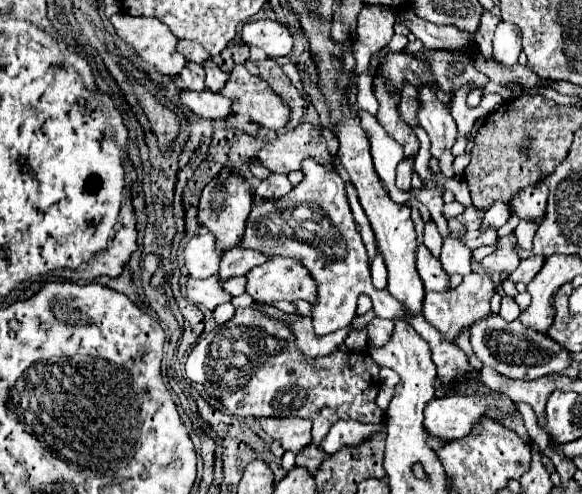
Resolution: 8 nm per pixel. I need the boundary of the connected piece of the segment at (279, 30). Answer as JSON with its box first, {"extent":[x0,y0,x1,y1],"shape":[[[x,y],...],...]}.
{"extent":[243,20,293,58],"shape":[[[251,20],[243,26],[243,42],[267,52],[269,58],[287,56],[293,48],[293,36],[279,20]]]}

